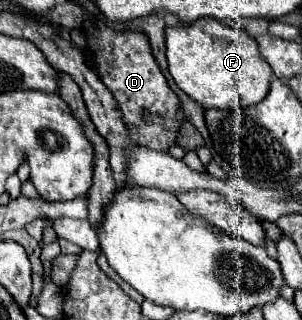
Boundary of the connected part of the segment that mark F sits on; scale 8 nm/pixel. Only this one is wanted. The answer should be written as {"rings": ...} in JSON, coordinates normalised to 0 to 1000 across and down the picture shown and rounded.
{"rings":[[[669,53],[642,78],[550,84],[556,222],[583,266],[675,341],[768,341],[861,322],[894,284],[901,216],[861,172],[854,134],[795,84]]]}

